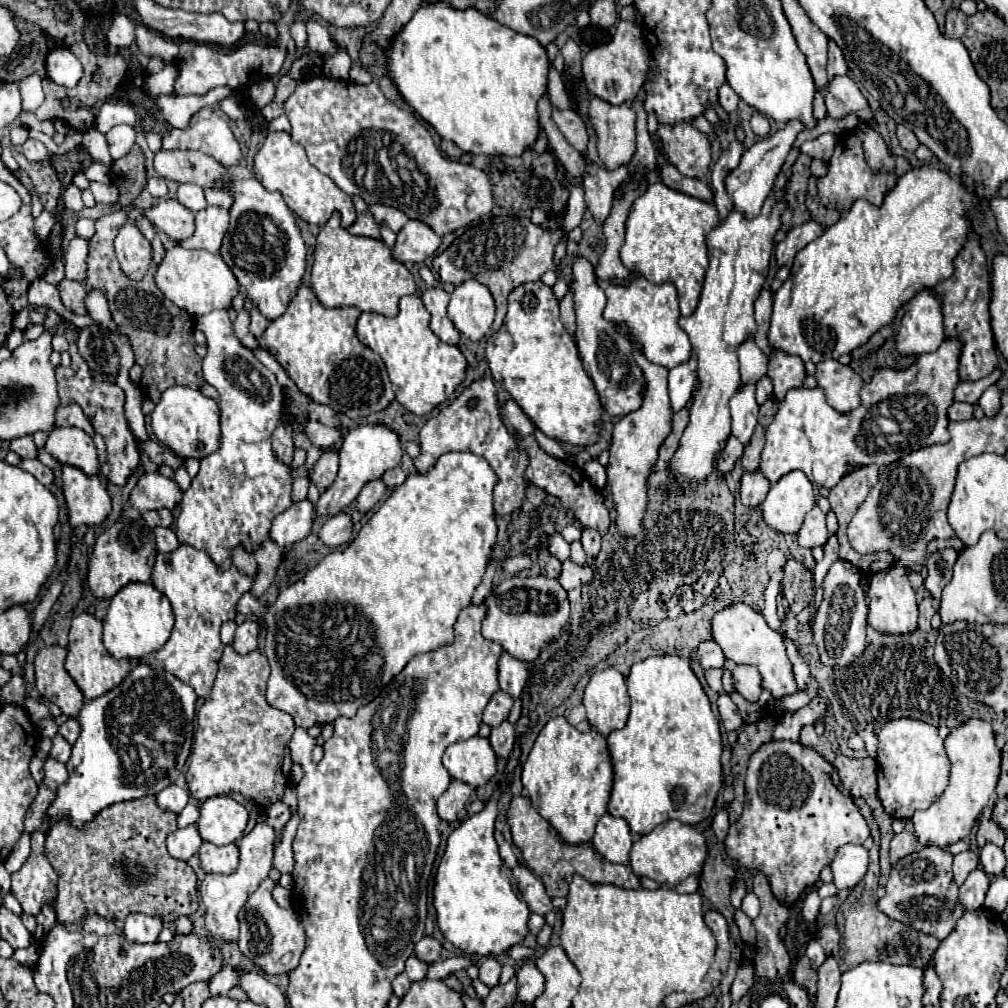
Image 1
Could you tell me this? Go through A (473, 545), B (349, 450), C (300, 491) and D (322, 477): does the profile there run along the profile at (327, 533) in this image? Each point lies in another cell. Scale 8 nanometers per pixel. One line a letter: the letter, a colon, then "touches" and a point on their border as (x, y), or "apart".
A: touches (342, 545)
B: touches (335, 514)
C: apart
D: apart

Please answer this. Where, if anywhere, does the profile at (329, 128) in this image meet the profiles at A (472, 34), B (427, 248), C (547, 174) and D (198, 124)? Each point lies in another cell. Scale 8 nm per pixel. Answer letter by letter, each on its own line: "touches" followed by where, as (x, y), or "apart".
A: touches (422, 121)
B: touches (426, 224)
C: touches (486, 176)
D: apart

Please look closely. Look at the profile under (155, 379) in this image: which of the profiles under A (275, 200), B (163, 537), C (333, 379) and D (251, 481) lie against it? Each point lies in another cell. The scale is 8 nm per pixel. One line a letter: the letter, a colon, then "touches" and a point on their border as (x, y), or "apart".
A: apart
B: apart
C: apart
D: touches (202, 371)

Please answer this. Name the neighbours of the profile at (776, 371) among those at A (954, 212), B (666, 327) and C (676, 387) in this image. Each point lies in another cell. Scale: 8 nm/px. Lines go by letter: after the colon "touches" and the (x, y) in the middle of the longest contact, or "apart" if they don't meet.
A: touches (790, 354)
B: apart
C: apart

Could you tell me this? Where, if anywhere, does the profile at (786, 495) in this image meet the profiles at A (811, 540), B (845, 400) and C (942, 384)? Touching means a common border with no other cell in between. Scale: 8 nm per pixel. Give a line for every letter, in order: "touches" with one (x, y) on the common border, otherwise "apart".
A: touches (803, 519)
B: apart
C: touches (801, 471)

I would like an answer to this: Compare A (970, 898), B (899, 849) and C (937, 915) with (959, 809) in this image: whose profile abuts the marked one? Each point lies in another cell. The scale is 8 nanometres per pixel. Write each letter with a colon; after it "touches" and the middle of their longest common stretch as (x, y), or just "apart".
A: apart
B: touches (915, 833)
C: touches (933, 845)

